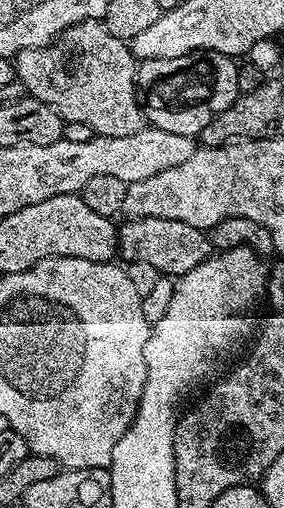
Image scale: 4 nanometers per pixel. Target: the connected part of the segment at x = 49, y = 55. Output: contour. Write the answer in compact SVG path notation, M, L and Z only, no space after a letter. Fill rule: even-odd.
M91 18L66 28L45 46L16 55L16 76L31 97L50 104L65 123L101 138L130 136L144 129L146 119L136 98L137 59L129 43L110 36L103 21Z

